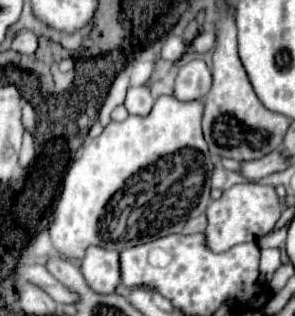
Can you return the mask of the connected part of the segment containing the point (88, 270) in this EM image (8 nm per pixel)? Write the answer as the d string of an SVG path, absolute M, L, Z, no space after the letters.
M90 246L82 258L80 268L86 284L98 294L112 294L120 284L120 264L116 250Z

